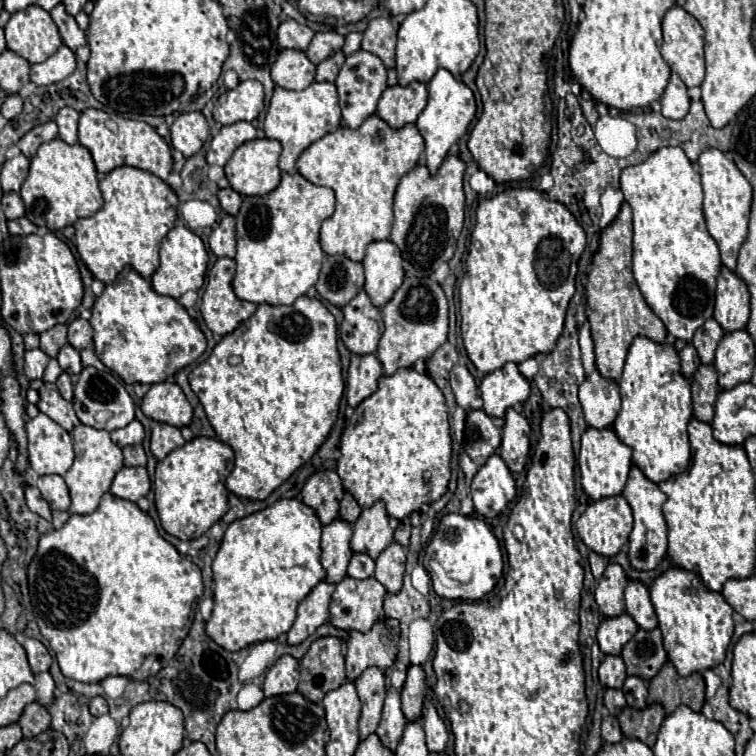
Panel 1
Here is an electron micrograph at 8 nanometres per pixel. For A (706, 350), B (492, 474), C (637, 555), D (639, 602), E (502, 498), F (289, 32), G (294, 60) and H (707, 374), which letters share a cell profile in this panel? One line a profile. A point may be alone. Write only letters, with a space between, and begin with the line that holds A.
A
B E
C
D
F
G
H

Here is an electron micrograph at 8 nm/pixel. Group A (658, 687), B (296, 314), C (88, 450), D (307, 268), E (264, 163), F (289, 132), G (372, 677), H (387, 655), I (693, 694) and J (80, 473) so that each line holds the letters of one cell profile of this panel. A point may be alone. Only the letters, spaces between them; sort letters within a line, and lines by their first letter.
A I
B
C J
D
E
F
G
H

